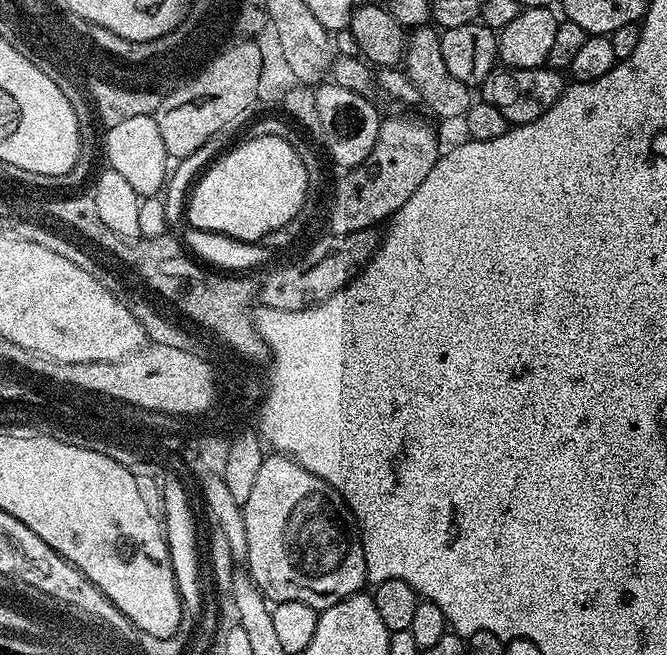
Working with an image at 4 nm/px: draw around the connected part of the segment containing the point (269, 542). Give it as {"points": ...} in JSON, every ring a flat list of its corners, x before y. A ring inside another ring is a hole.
{"points":[[283,454,265,455,250,498,242,505,246,522,247,575,269,601,306,602,323,610,365,587,368,571,356,517,344,499,322,478]]}

